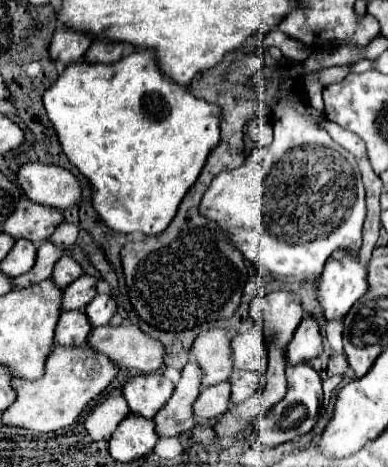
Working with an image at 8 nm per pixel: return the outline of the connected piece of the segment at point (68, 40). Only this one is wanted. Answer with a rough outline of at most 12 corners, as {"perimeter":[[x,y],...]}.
{"perimeter":[[58,26],[48,50],[64,66],[84,58],[90,36]]}

